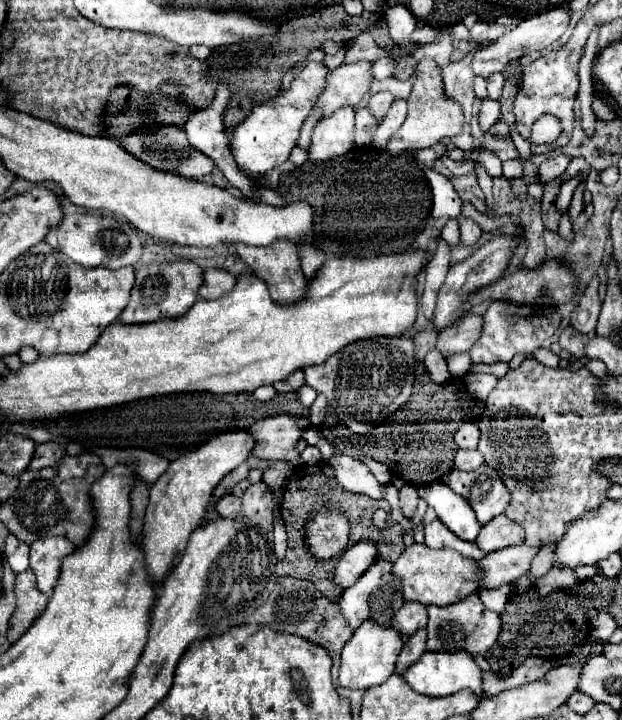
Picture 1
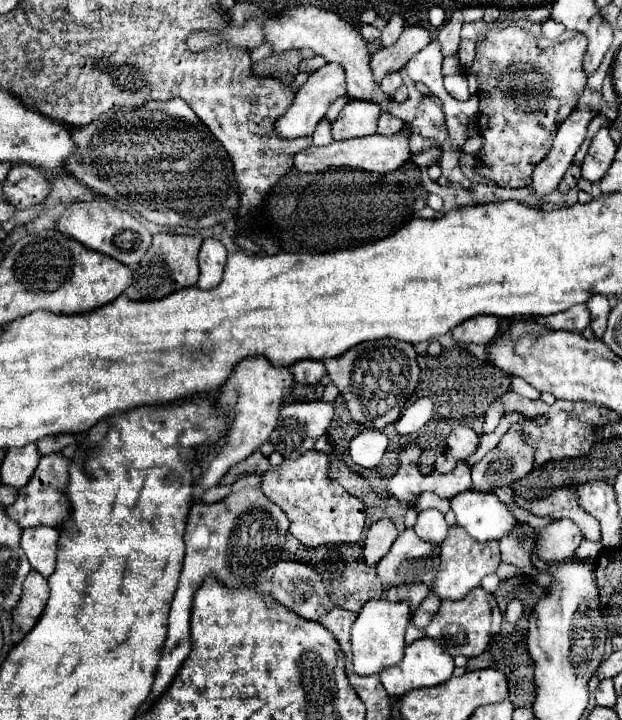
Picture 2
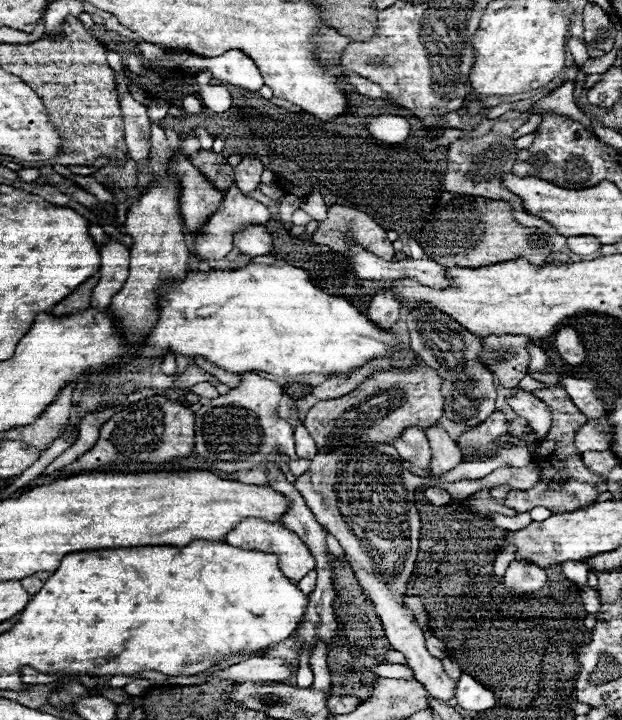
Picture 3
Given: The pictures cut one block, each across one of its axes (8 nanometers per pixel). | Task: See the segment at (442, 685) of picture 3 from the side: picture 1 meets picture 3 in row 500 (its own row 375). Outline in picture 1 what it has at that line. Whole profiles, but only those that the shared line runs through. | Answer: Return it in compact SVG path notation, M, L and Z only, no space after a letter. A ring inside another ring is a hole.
M368 338L348 344L334 356L330 356L324 364L304 368L306 384L310 384L316 392L328 398L328 404L336 410L338 418L344 422L346 428L358 434L370 434L378 424L384 424L412 394L414 384L414 342L408 338Z

